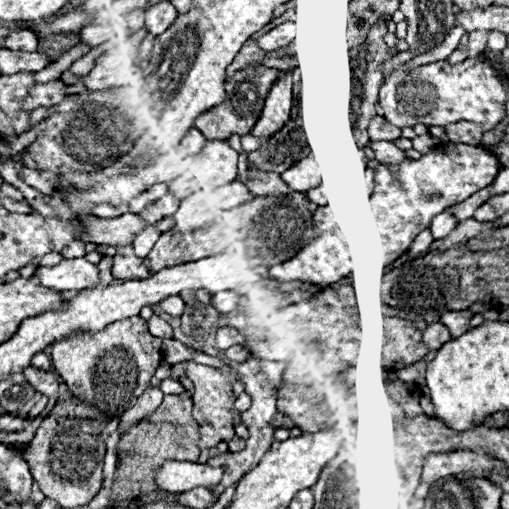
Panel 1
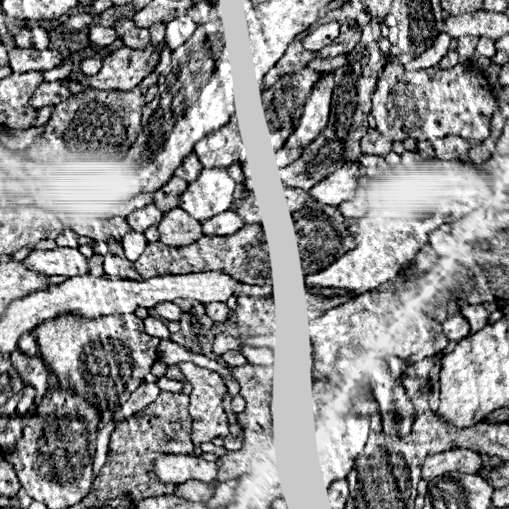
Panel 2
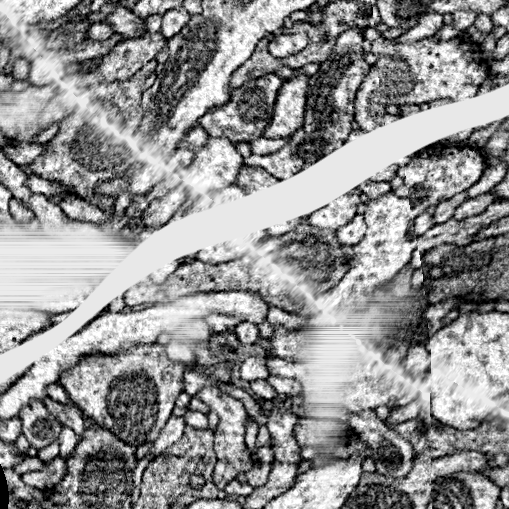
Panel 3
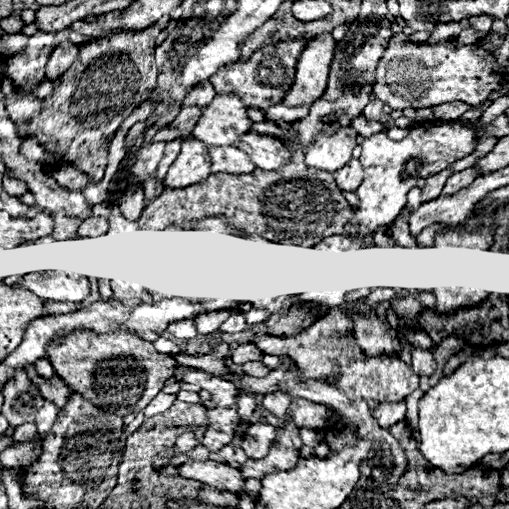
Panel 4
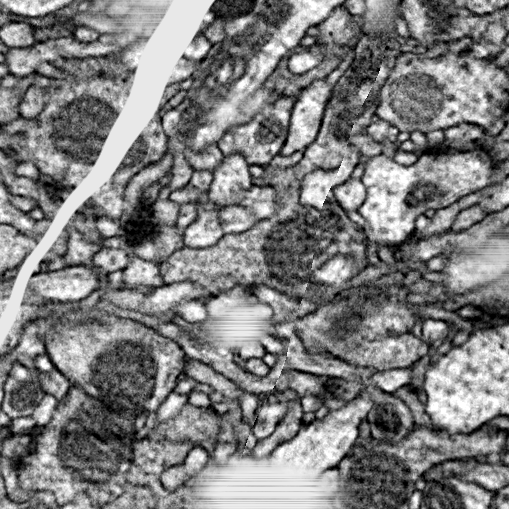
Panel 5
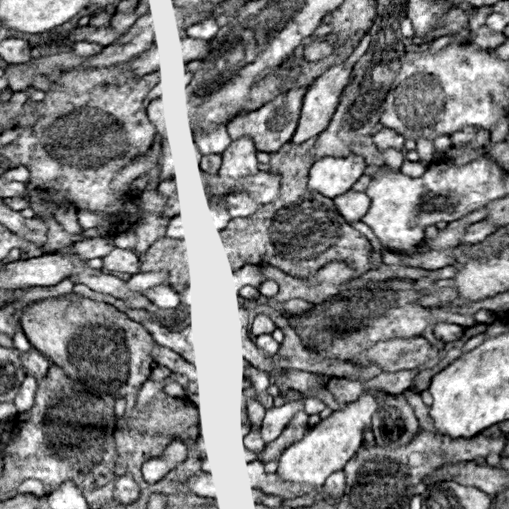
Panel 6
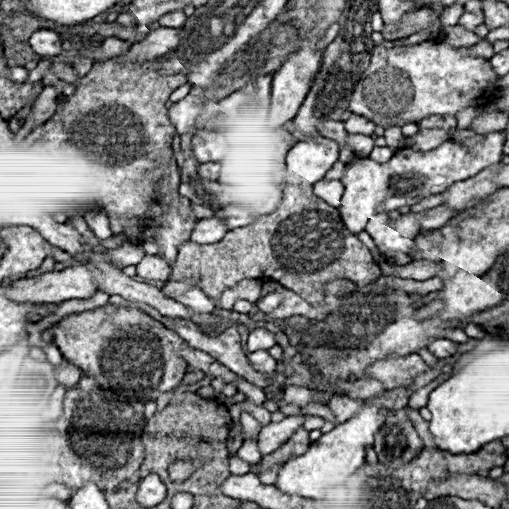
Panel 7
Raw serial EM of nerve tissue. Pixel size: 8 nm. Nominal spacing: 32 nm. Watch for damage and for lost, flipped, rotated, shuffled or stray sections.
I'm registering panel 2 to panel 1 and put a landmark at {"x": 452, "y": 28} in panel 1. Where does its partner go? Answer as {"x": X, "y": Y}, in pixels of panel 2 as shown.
{"x": 441, "y": 34}

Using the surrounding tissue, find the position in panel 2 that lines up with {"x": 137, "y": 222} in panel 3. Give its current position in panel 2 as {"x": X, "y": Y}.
{"x": 121, "y": 222}

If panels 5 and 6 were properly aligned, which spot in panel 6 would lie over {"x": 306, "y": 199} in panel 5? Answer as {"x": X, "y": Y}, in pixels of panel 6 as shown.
{"x": 313, "y": 186}

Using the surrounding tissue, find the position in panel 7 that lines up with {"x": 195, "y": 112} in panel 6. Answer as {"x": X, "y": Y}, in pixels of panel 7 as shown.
{"x": 194, "y": 121}

